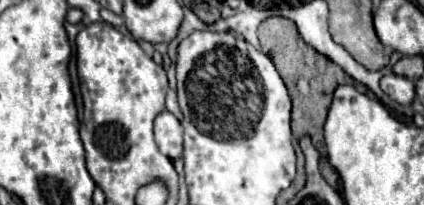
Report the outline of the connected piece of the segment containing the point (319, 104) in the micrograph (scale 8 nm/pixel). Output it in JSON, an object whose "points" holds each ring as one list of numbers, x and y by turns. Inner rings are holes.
{"points":[[280,16,264,20,264,22,260,24,260,28,258,28,258,40,260,40,262,50,270,56,270,60,274,62,274,66,278,66,278,72,282,74,282,80,286,82,286,88,290,90,290,94,292,94,292,98,294,98,294,108,292,108,292,132,294,132,296,138,300,138,300,136,310,136,310,138,312,138,312,142,314,142,314,146,316,146,316,150,320,152,320,158,322,158,322,162,320,162,320,172,322,172,322,176,326,178,326,182,328,182,330,186,338,188,338,180,340,180,340,178,338,178,336,170,334,170,334,168,330,166,330,162,328,162,326,146,324,146,324,136,322,136,322,126,324,126,324,122,326,122,326,114,328,114,328,108,330,108,332,94,334,94,336,86,340,86,340,84,350,84,350,86,354,86,354,88,358,88,358,90,362,90,362,86,360,86,356,80,352,80,352,78,350,78,340,66,336,66,332,60,320,56,314,48,310,48,308,44,304,44,304,40,296,40,296,38,300,38,296,26,294,26,290,20,280,18],[298,78,306,78,306,80,308,80,308,84,310,84,310,96,308,96,308,98,302,98,302,96,298,94,298,90,296,90,296,80,298,80]]}

